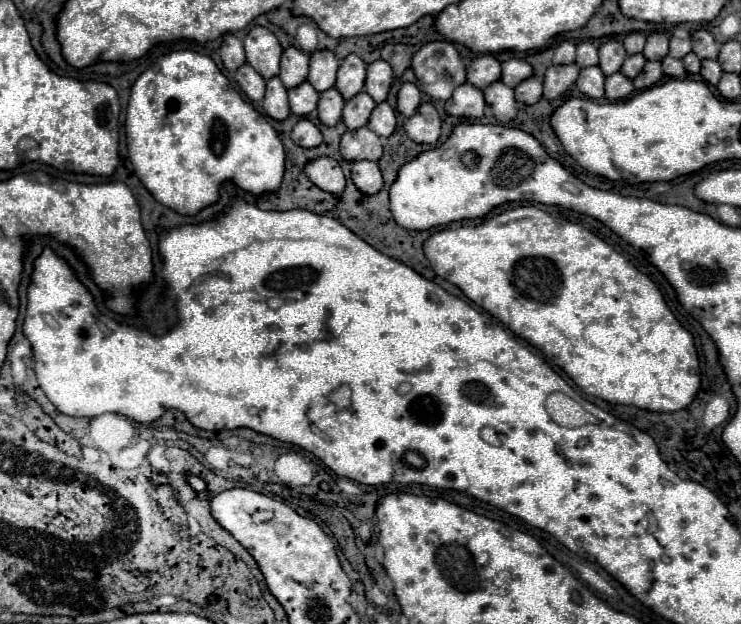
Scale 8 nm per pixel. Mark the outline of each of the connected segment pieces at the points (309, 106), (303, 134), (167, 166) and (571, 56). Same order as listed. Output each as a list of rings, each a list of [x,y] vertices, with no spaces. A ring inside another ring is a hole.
[[[307,81],[295,89],[289,89],[291,113],[295,113],[299,117],[307,117],[309,113],[313,113],[317,109],[317,103],[319,103],[319,93]]]
[[[301,119],[295,127],[293,127],[293,133],[291,133],[291,139],[295,141],[295,145],[303,147],[303,149],[311,149],[311,147],[319,147],[323,137],[321,137],[321,131],[307,119]]]
[[[173,51],[149,67],[131,87],[125,119],[129,159],[147,191],[165,207],[181,215],[197,215],[219,201],[219,189],[231,181],[251,195],[277,193],[285,173],[285,151],[267,117],[255,111],[219,71],[211,57],[197,51]]]
[[[563,41],[557,49],[555,49],[555,57],[553,57],[555,65],[565,65],[565,63],[575,63],[575,43]]]

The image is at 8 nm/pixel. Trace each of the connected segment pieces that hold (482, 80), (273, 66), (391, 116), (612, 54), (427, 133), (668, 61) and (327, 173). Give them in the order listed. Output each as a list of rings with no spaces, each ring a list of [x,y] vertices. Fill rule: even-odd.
[[[493,55],[473,59],[467,69],[467,83],[475,85],[477,89],[487,89],[491,83],[499,81],[499,77],[501,77],[501,63]]]
[[[253,27],[245,37],[247,63],[265,79],[279,75],[279,61],[283,49],[277,37],[267,27]]]
[[[387,101],[379,103],[373,113],[371,113],[371,119],[367,123],[367,127],[377,133],[379,137],[391,137],[395,127],[397,127],[397,119],[395,119],[395,111],[389,107]]]
[[[609,39],[601,49],[599,49],[599,67],[605,75],[613,75],[621,69],[627,53],[623,49],[623,43]]]
[[[421,103],[417,113],[405,121],[405,131],[415,143],[433,145],[441,135],[441,117],[431,103]]]
[[[667,55],[661,63],[663,63],[663,73],[665,75],[669,75],[669,77],[683,77],[685,75],[685,67],[683,67],[683,63],[679,59]]]
[[[319,157],[305,167],[307,177],[323,191],[341,195],[345,191],[345,175],[341,165],[331,157]]]

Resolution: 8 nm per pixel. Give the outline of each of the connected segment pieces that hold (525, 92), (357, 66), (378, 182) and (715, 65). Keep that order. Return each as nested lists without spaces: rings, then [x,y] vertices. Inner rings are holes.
[[[529,77],[527,81],[521,81],[515,87],[515,99],[525,105],[537,103],[541,99],[541,95],[543,95],[543,81],[537,77]]]
[[[347,55],[337,71],[337,83],[335,87],[343,95],[343,99],[355,97],[363,89],[363,81],[367,77],[367,65],[357,55]]]
[[[355,161],[353,169],[351,169],[351,179],[353,179],[355,187],[365,195],[375,195],[383,187],[381,169],[373,161]]]
[[[703,59],[701,61],[701,75],[703,75],[703,79],[707,83],[717,85],[719,79],[721,79],[721,73],[723,73],[723,69],[721,69],[719,61],[711,61],[711,59]]]

